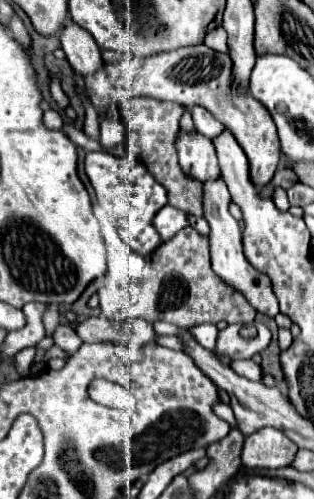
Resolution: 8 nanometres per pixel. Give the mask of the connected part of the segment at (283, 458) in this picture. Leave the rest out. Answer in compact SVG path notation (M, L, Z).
M265 427L245 437L241 459L249 469L273 471L287 467L289 461L293 461L293 453L297 453L297 445L293 445L281 431Z

